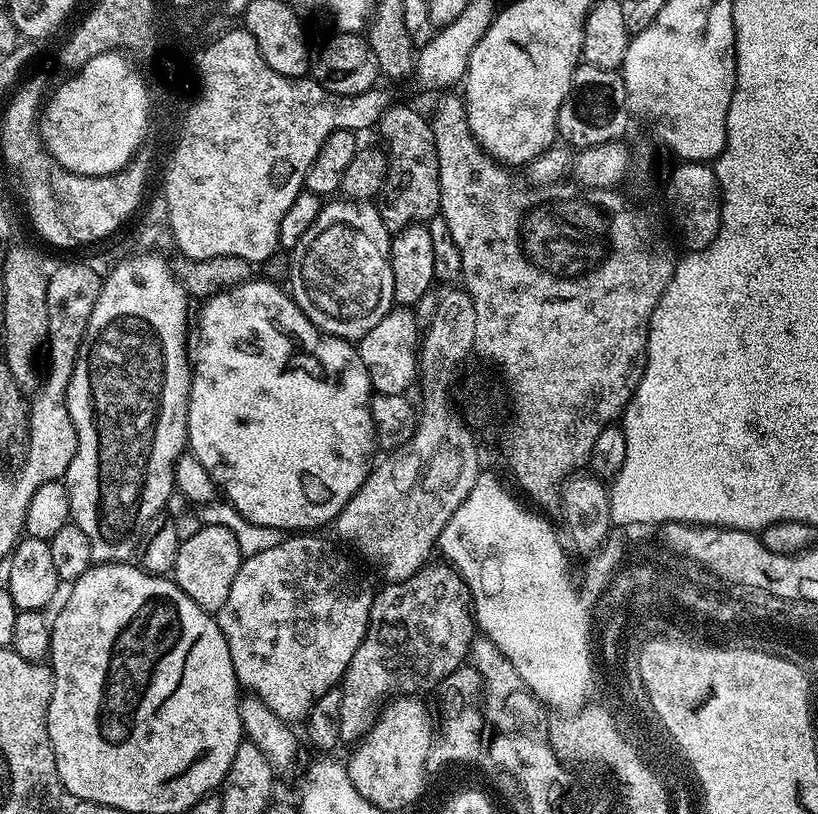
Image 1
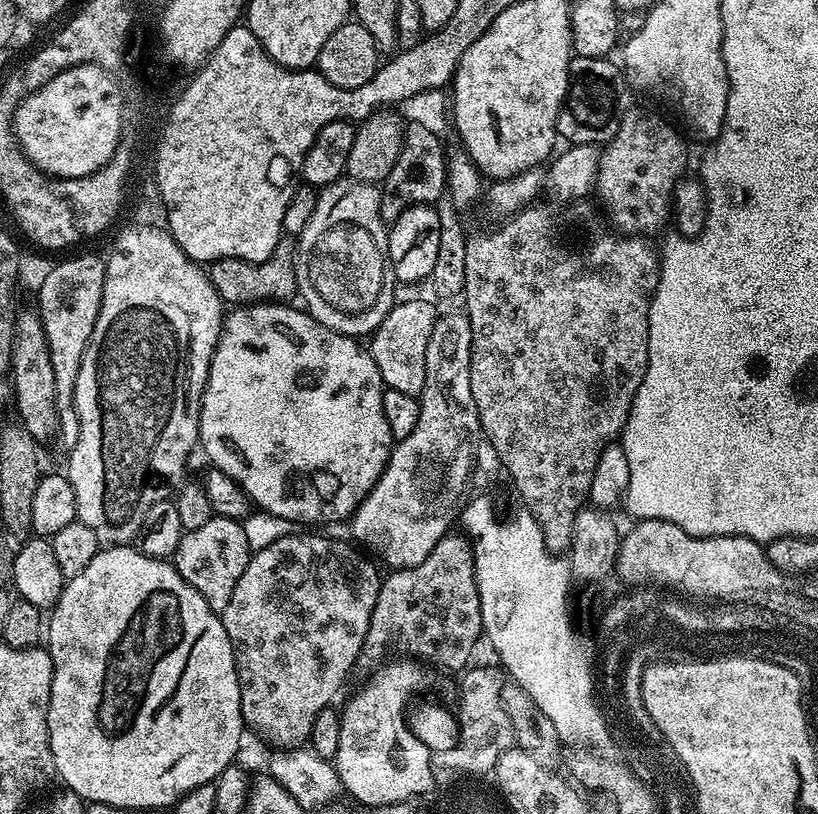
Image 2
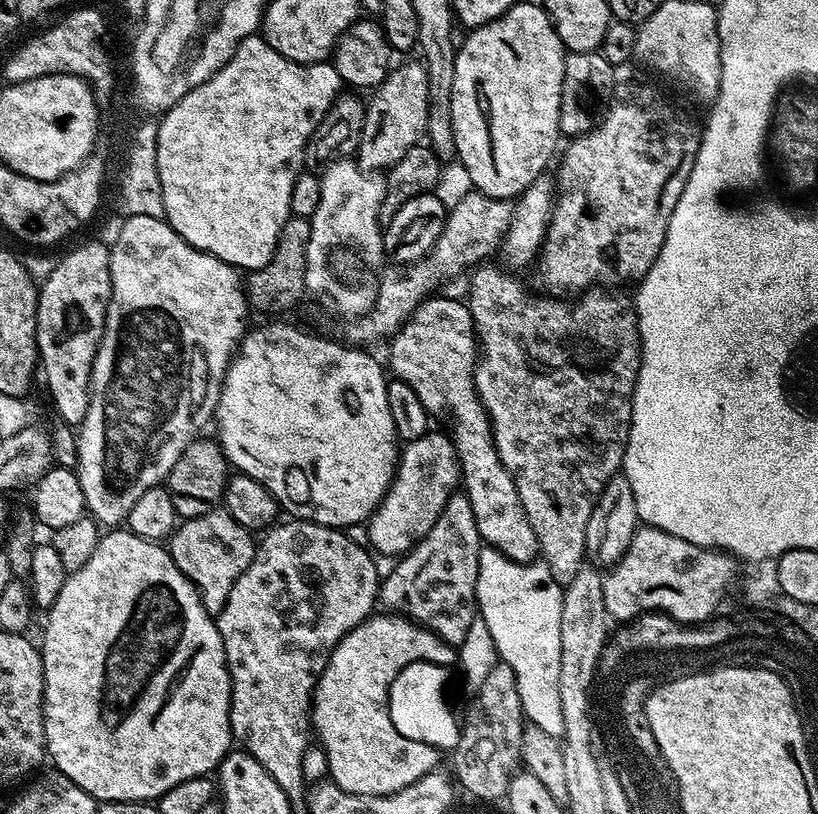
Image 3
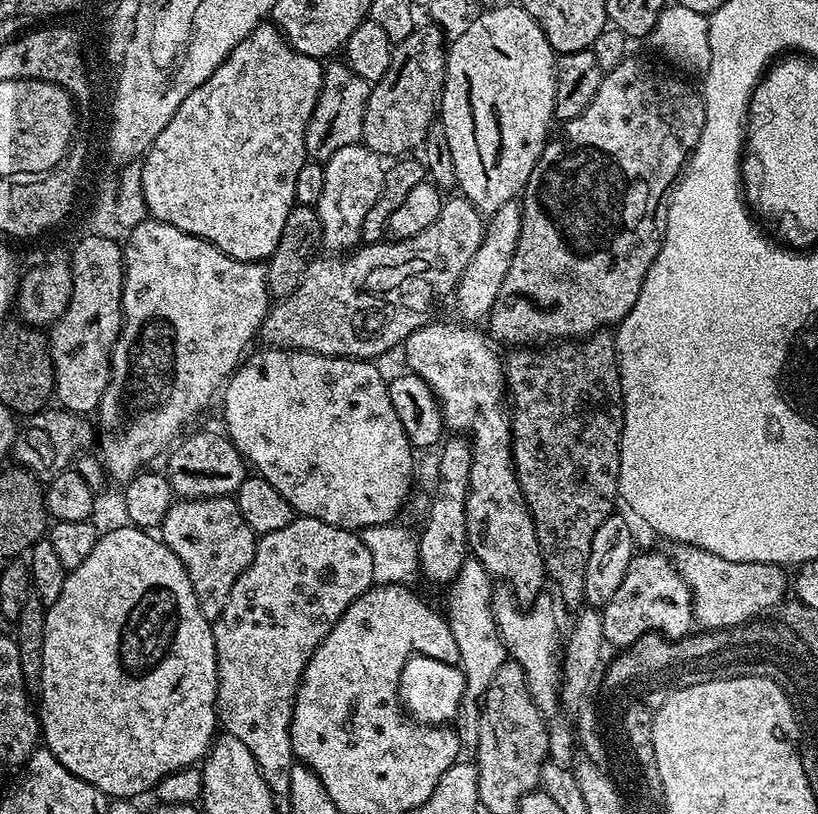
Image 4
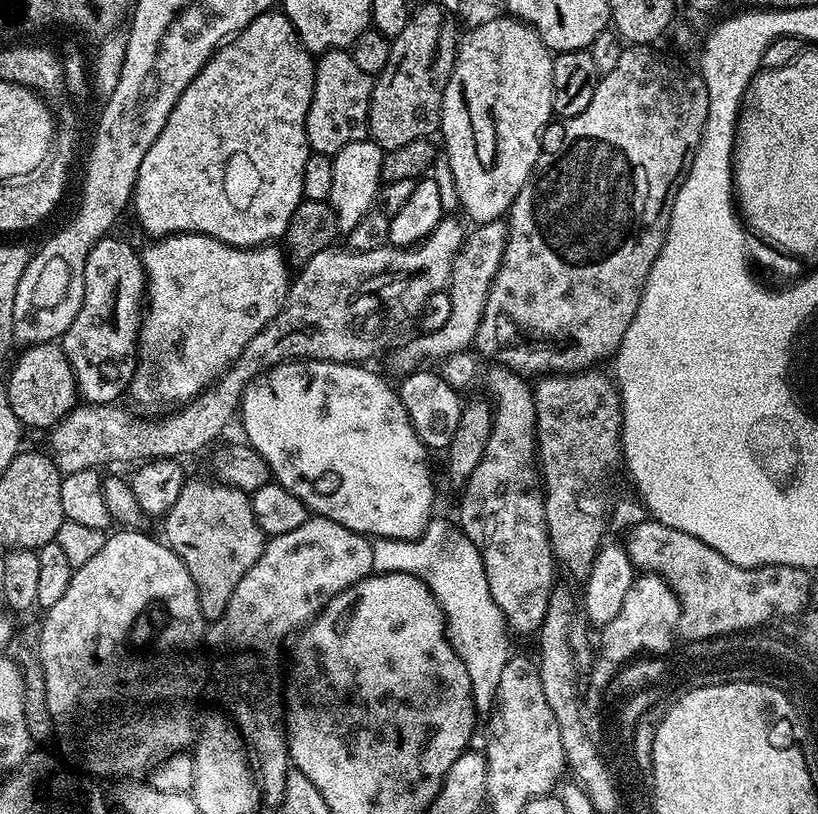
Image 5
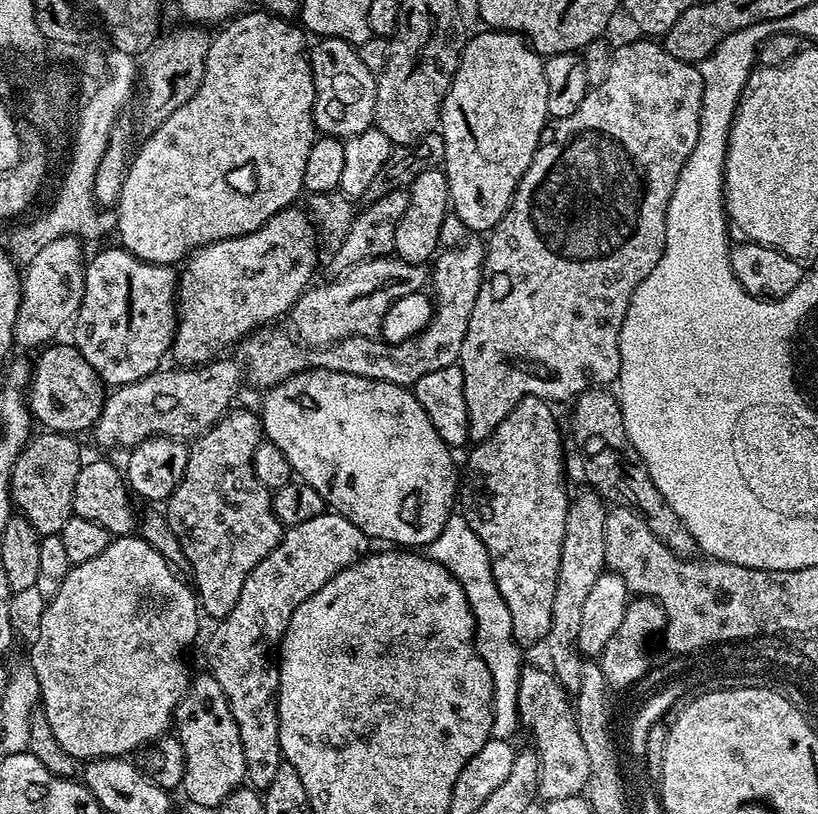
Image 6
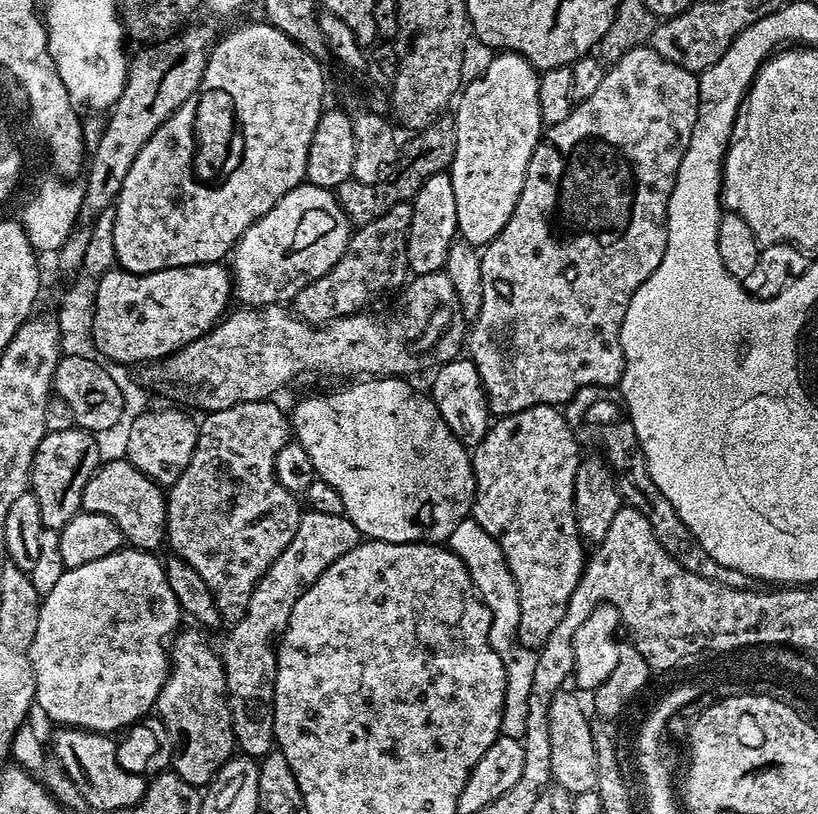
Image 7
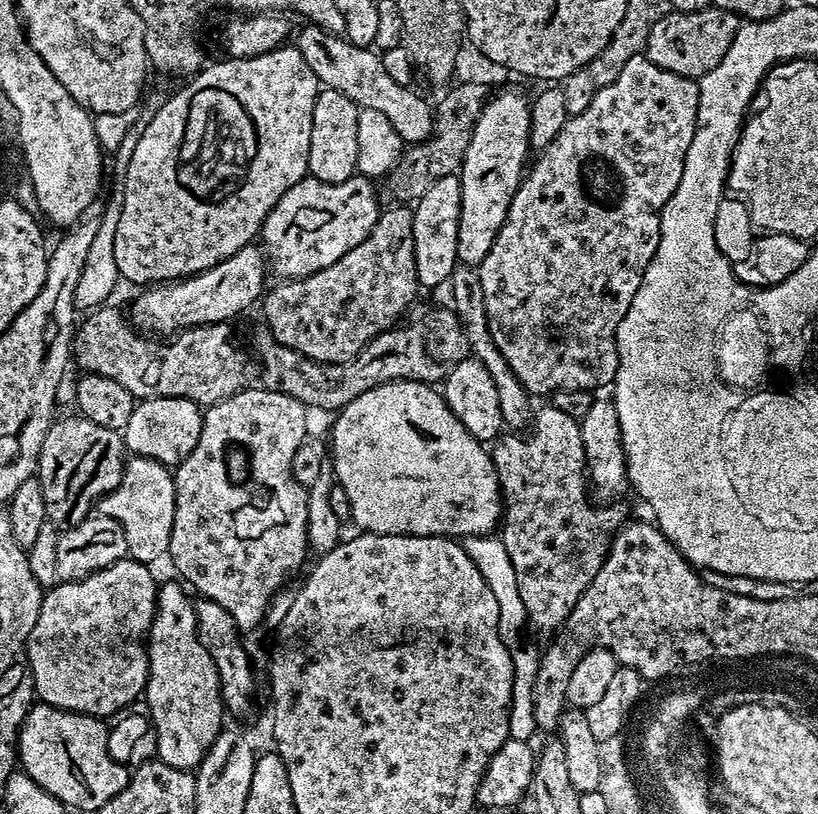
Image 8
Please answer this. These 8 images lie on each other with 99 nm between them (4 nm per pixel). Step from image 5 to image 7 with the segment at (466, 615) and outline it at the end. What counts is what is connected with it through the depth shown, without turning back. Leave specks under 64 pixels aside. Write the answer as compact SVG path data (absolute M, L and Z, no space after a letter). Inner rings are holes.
M471 518L458 522L454 526L454 534L446 542L453 554L461 560L474 582L477 594L484 599L484 605L490 610L490 646L502 658L502 666L506 666L506 694L502 710L501 733L518 741L523 741L526 734L526 714L530 706L530 685L534 683L534 666L536 652L522 646L518 638L518 622L520 621L520 603L514 578L510 574L510 566L506 566L506 558L502 554L502 546L478 522Z

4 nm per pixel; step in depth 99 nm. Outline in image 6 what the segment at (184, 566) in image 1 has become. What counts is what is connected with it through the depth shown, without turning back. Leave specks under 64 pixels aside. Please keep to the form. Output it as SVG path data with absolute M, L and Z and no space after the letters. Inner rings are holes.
M238 408L225 412L213 428L202 433L189 447L184 476L166 501L170 529L174 530L188 559L198 607L212 622L226 618L230 610L234 610L234 602L238 602L238 594L242 594L242 582L246 582L250 570L254 570L254 566L258 566L258 562L262 562L262 558L266 558L270 550L278 546L286 531L272 509L272 492L262 486L254 474L252 459L262 439L259 415L255 411Z

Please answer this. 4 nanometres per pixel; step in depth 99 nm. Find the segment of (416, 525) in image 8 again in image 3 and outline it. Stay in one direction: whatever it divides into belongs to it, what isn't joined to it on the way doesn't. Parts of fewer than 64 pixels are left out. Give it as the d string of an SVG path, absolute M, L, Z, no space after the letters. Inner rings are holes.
M276 318L273 324L264 324L261 328L256 328L253 330L245 331L244 339L240 342L240 347L236 349L232 361L228 364L228 369L224 375L224 385L220 391L220 397L216 403L216 414L214 417L214 428L216 424L216 433L214 433L215 439L218 441L220 448L224 451L224 457L228 459L229 465L239 475L249 476L254 478L258 482L262 482L262 486L266 486L266 490L270 490L270 494L274 494L274 498L277 502L280 503L281 509L285 513L289 512L287 515L289 517L298 519L298 520L309 520L312 524L321 524L327 528L339 528L341 530L351 529L351 524L360 524L363 525L365 521L371 517L372 513L375 512L377 506L384 501L384 495L388 493L388 488L392 485L392 480L396 477L396 465L399 461L400 454L402 451L401 441L398 439L396 431L394 430L394 418L390 418L390 406L386 402L386 390L388 389L388 380L386 379L385 369L382 367L380 369L380 364L371 356L370 353L364 352L363 347L360 346L349 346L347 343L341 342L339 339L336 340L327 340L324 336L319 336L316 332L307 332L304 328L299 328L296 324L287 324L287 319Z

